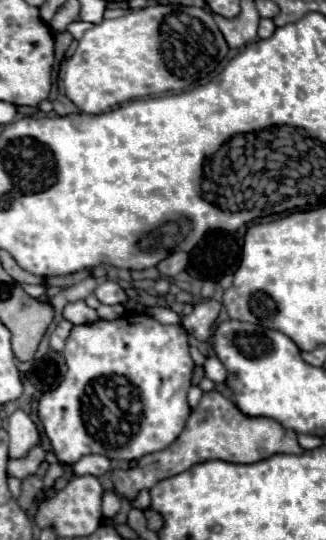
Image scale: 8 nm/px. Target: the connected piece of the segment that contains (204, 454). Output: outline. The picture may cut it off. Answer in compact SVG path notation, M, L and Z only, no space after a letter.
M211 390L203 392L197 408L191 412L183 432L179 438L167 446L165 450L147 454L137 460L135 468L115 468L111 470L111 482L115 486L115 492L119 496L125 496L129 502L135 500L135 496L145 488L153 488L159 480L171 478L179 472L189 470L193 464L205 462L205 460L225 460L225 462L235 462L235 464L251 464L265 460L273 454L303 454L303 448L297 444L295 434L287 432L277 420L273 418L253 418L245 416L229 398L223 394Z

